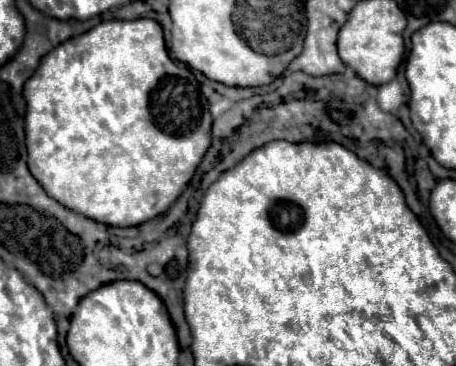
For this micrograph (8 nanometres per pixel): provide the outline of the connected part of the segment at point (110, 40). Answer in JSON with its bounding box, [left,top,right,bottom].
[24,18,212,228]

